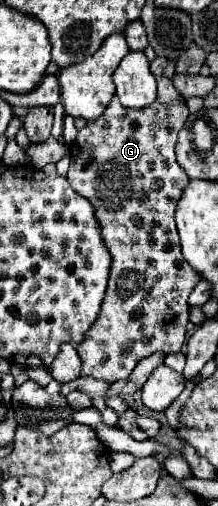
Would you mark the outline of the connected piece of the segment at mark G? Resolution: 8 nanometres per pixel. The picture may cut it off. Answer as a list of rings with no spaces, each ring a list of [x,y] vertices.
[[[114,95],[106,111],[78,131],[78,139],[72,145],[68,181],[78,195],[92,203],[96,219],[102,227],[102,239],[112,255],[108,289],[100,305],[100,317],[92,323],[92,329],[88,329],[84,341],[76,347],[82,359],[80,375],[114,383],[118,379],[126,379],[140,359],[152,353],[178,353],[184,345],[190,309],[188,295],[200,281],[200,275],[188,265],[188,261],[184,261],[180,253],[174,223],[176,205],[184,187],[188,185],[188,175],[176,161],[174,145],[188,115],[190,111],[184,103],[162,105],[160,101],[154,101],[154,105],[148,109],[124,109]]]

